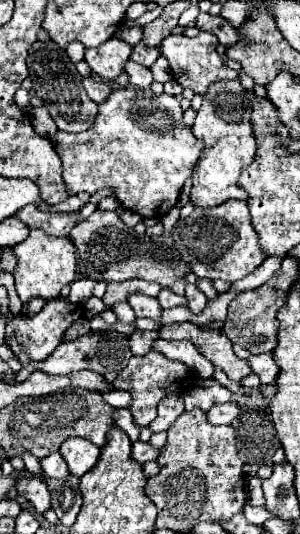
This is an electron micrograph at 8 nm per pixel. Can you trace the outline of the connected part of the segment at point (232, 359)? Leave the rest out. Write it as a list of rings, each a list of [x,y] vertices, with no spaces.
[[[180,322],[174,326],[176,326],[174,330],[160,330],[160,338],[190,340],[198,348],[198,352],[202,352],[208,360],[212,360],[214,366],[222,368],[232,382],[240,382],[244,376],[252,372],[246,360],[236,358],[232,350],[232,342],[226,338],[222,330],[200,328],[198,324],[192,322]]]

